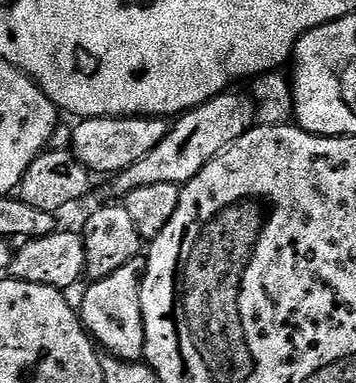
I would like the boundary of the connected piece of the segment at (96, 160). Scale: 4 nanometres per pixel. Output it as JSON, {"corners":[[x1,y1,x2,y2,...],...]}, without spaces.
{"corners":[[92,116,78,121,71,132,69,150,92,174,124,172,133,162,141,162,149,150,165,138,169,124,157,116]]}

